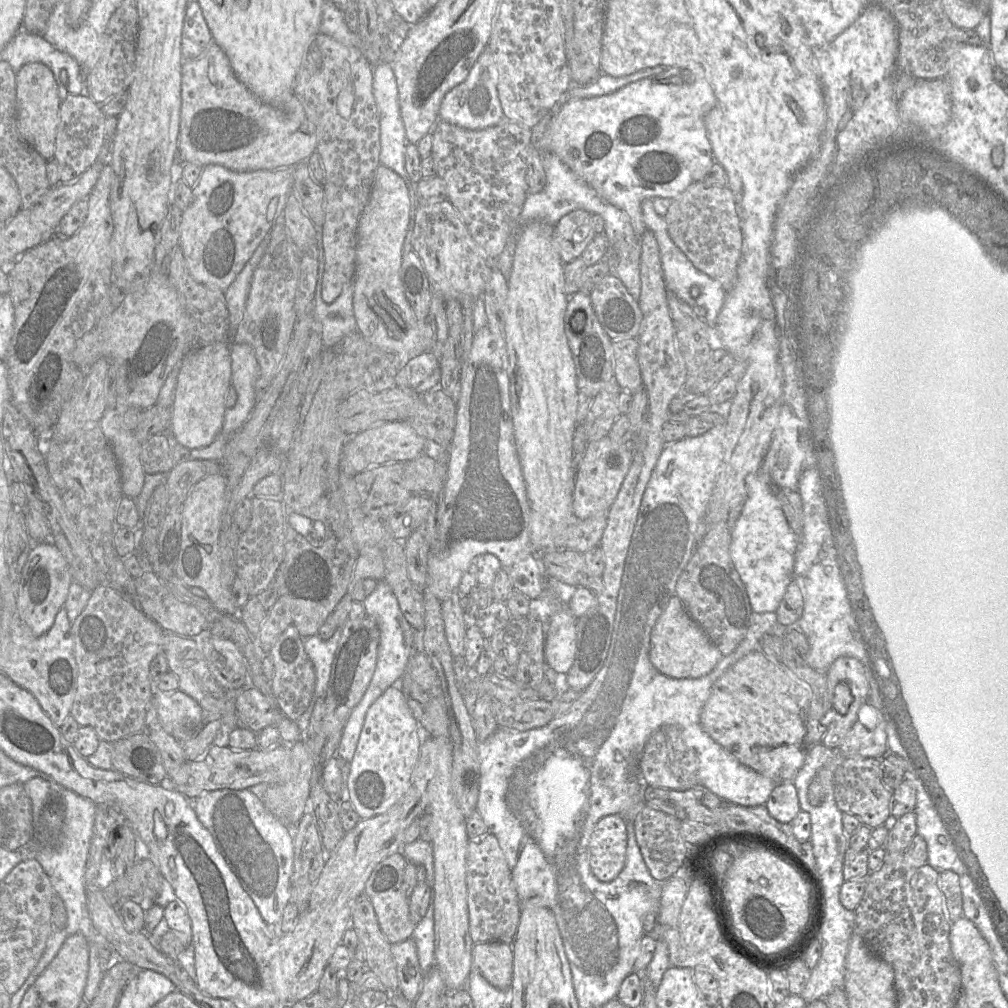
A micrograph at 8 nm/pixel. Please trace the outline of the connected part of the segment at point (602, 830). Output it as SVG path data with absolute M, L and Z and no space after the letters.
M621 814L608 815L596 824L589 841L589 864L601 882L611 882L626 862L627 821Z

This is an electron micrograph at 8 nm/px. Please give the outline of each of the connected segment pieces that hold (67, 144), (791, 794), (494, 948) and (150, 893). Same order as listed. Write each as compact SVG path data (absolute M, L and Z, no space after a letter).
M87 94L69 95L60 103L54 159L61 183L77 180L96 162L106 142L105 121L101 106Z
M793 782L776 783L765 806L775 820L790 824L801 811Z
M502 942L476 943L471 951L473 969L498 990L508 990L512 984L513 949Z
M149 858L139 859L122 877L115 878L102 889L102 892L111 906L125 900L133 900L140 905L153 905L161 892L163 879L159 869Z

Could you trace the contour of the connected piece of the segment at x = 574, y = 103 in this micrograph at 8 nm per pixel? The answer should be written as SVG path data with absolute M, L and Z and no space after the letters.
M701 63L669 67L658 75L630 83L613 93L568 101L553 113L545 131L539 139L535 139L534 145L541 153L548 152L557 155L579 178L589 184L604 201L625 211L630 218L636 236L641 242L642 235L647 229L642 216L642 201L646 198L664 197L673 199L677 197L691 184L702 181L716 162L705 126L705 116L716 103L713 87L706 79L705 70Z

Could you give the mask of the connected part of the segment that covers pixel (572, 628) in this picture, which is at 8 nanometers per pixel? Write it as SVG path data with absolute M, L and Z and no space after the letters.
M567 608L552 615L546 629L545 661L557 674L567 674L576 657L576 617Z

